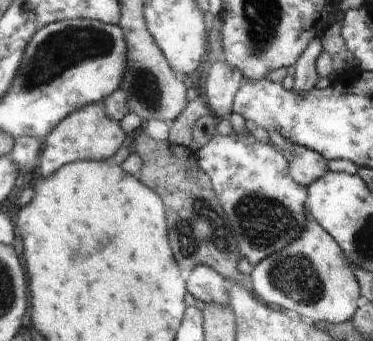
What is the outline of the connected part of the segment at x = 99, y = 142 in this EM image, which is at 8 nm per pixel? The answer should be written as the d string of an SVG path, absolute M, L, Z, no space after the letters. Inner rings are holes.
M103 100L77 109L62 120L58 127L47 137L45 150L41 155L43 176L51 176L64 165L80 160L108 160L124 143L124 130L119 121L114 121L105 112Z

